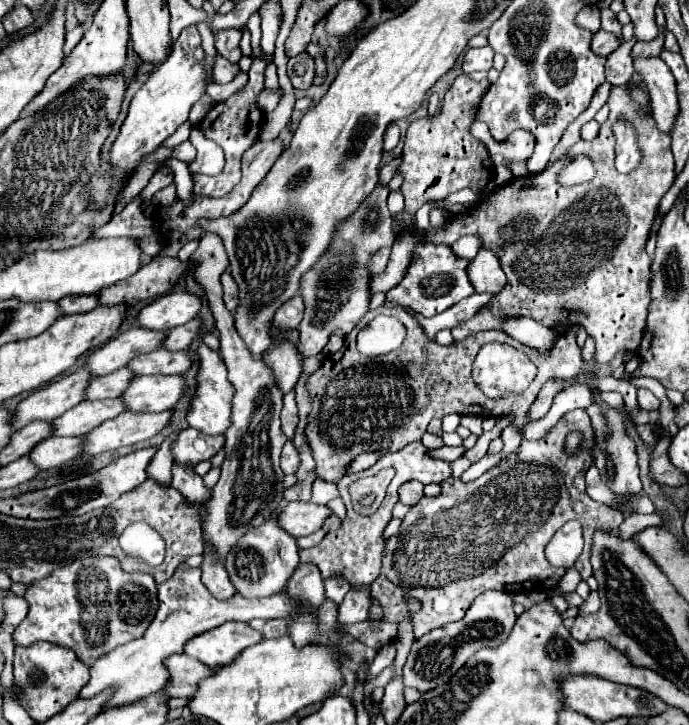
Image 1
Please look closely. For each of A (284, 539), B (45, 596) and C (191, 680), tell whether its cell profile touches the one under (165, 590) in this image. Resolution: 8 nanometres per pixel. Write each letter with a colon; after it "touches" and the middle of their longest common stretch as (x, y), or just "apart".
A: touches (258, 596)
B: touches (136, 637)
C: touches (167, 667)

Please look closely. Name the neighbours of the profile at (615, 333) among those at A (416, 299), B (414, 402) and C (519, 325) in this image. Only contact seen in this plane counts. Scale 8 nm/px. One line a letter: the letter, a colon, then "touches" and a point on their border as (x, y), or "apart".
A: touches (439, 242)
B: touches (486, 330)
C: touches (530, 318)

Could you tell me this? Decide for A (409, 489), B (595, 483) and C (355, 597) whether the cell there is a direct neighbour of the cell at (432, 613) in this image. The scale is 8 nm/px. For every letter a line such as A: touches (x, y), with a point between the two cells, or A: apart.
A: touches (417, 502)
B: touches (589, 494)
C: touches (370, 592)

